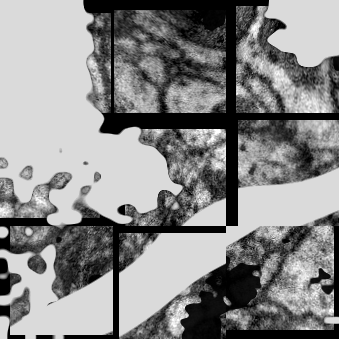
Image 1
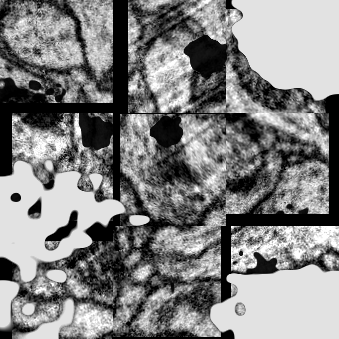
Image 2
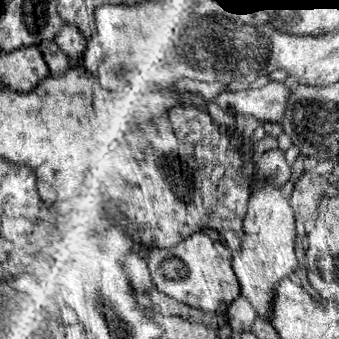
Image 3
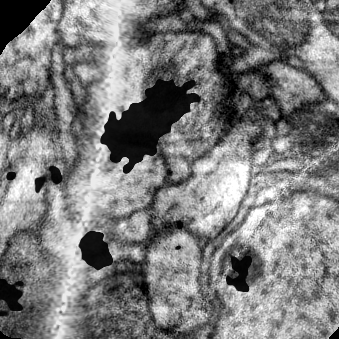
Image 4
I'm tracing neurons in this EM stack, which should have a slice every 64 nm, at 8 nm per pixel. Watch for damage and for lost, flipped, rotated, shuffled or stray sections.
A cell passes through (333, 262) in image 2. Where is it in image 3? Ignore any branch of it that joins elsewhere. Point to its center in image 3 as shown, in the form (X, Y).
(56, 59)

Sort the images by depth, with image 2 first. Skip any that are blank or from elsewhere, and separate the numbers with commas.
2, 1, 3, 4

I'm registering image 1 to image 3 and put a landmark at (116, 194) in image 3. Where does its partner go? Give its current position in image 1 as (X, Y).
(295, 170)

